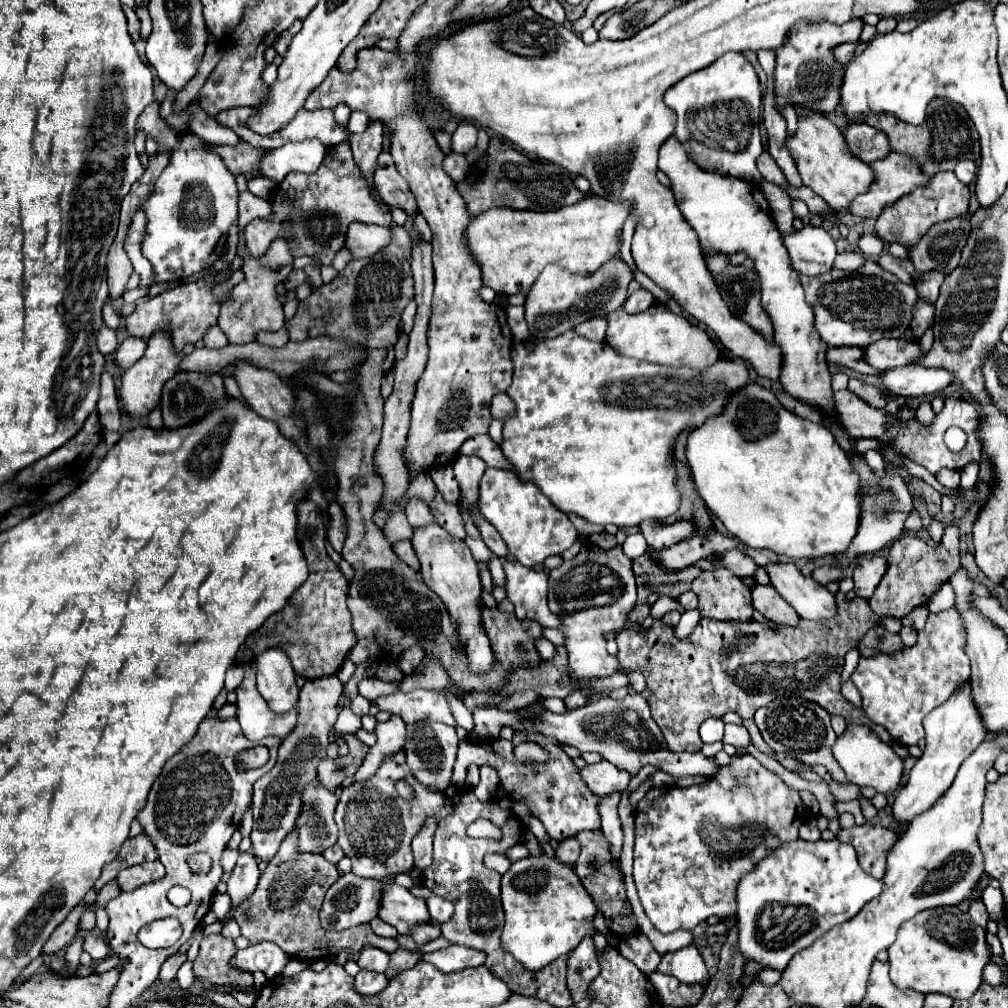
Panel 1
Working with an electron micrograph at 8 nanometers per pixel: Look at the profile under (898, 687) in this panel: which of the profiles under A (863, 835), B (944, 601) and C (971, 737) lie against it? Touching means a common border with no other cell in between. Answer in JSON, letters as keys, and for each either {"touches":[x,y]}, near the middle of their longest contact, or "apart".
{"A":"apart","B":{"touches":[941,610]},"C":{"touches":[939,705]}}

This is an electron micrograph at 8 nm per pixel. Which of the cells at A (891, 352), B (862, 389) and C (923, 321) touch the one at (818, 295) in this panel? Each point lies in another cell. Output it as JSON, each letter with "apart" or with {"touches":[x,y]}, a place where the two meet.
{"A":{"touches":[883,338]},"B":"apart","C":{"touches":[911,312]}}

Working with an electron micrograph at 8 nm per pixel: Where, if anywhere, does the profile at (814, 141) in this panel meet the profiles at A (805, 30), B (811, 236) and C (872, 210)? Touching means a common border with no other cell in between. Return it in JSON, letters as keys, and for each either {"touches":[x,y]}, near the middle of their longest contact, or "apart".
{"A":{"touches":[814,110]},"B":"apart","C":{"touches":[867,187]}}

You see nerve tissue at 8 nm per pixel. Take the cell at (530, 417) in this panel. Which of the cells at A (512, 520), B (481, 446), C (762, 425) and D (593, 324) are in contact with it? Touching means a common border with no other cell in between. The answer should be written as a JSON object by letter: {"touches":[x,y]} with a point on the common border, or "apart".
{"A":{"touches":[539,490]},"B":{"touches":[502,455]},"C":{"touches":[721,407]},"D":{"touches":[587,338]}}

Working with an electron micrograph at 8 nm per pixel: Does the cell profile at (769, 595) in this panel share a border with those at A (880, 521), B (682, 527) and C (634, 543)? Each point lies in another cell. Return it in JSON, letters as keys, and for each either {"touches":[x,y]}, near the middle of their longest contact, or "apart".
{"A":"apart","B":"apart","C":"apart"}

